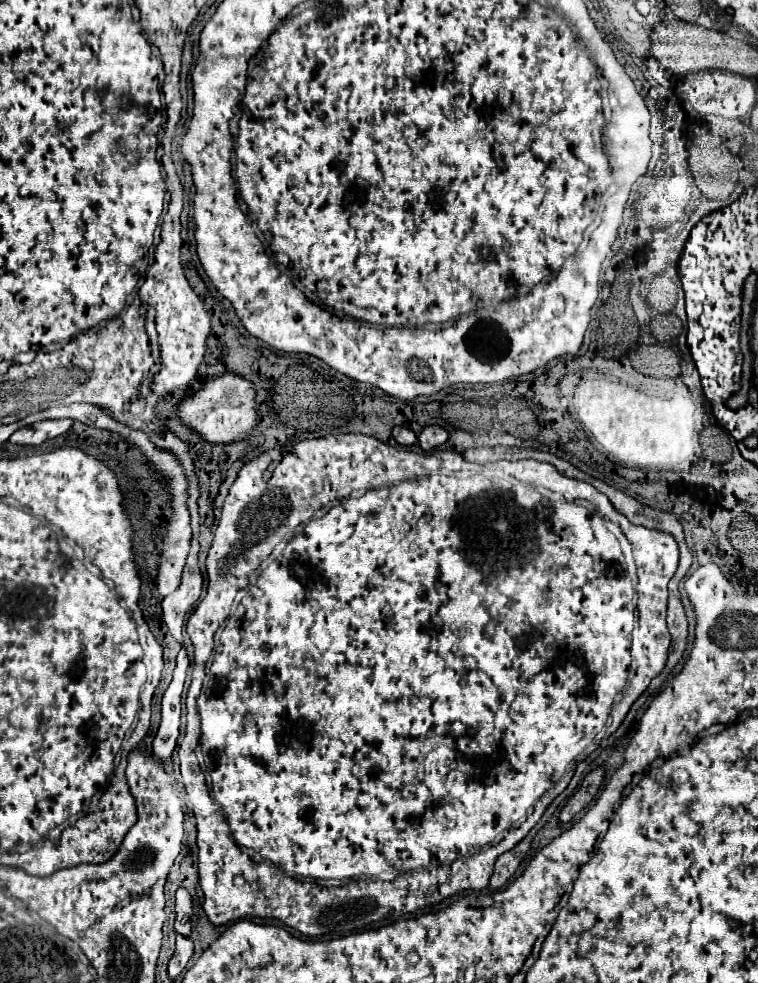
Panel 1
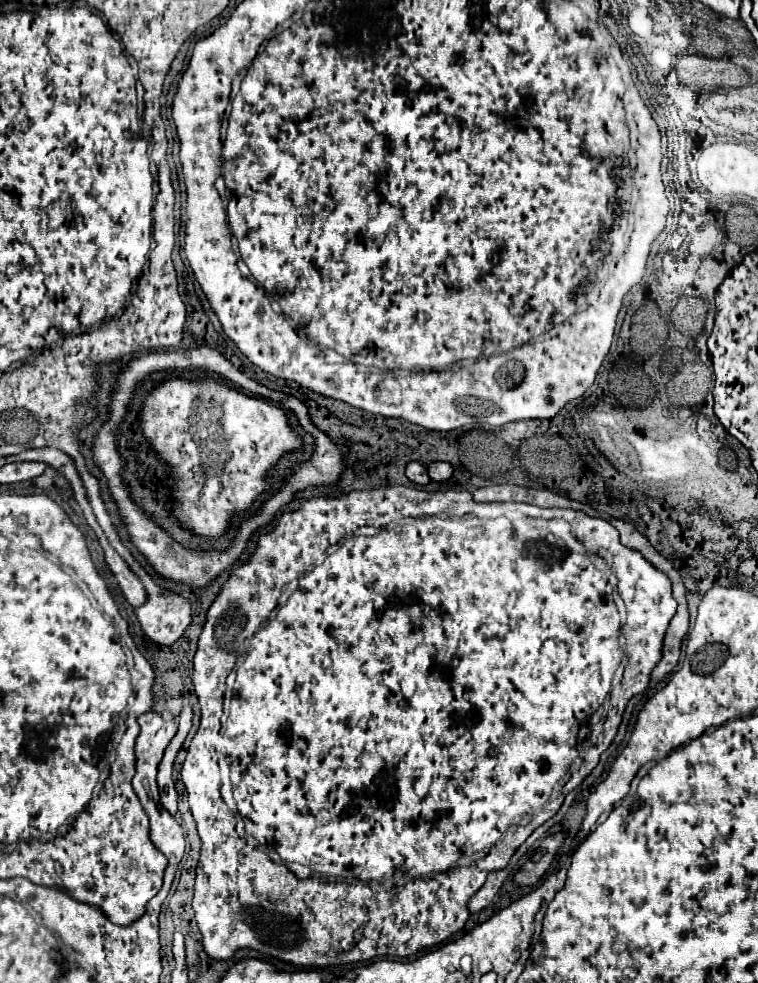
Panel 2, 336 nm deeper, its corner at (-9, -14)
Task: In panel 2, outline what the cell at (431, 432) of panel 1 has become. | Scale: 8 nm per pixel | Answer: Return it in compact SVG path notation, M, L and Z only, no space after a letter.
M431 463L427 469L433 481L447 481L453 475L453 467L449 463Z

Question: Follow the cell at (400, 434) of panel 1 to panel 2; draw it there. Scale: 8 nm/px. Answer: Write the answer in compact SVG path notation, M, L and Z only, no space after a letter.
M411 461L411 463L407 465L405 475L407 475L409 481L413 481L413 483L417 483L417 485L427 485L427 483L431 481L429 475L427 475L427 469L425 469L421 463L415 463L415 461Z

